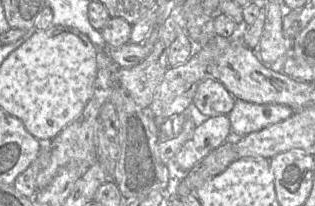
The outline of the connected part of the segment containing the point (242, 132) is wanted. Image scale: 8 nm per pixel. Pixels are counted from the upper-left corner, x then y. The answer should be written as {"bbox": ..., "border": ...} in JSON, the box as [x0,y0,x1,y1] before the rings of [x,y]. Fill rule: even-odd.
{"bbox":[228,99,295,137],"border":[[[236,99],[228,113],[231,124],[231,137],[242,137],[262,130],[272,124],[291,117],[295,111],[284,104],[255,104]]]}

